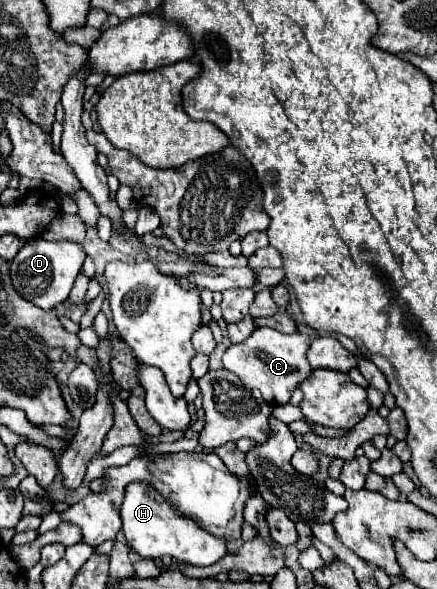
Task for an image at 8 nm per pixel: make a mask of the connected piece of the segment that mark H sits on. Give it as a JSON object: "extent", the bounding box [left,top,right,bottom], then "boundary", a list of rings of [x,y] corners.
{"extent":[121,482,227,566],"boundary":[[[131,482],[125,486],[121,520],[121,532],[125,534],[125,540],[137,550],[141,558],[175,558],[191,566],[209,566],[221,560],[227,552],[225,540],[205,532],[191,518],[181,518],[181,514],[177,514],[173,506],[169,506],[169,502],[165,502],[165,498],[153,490],[153,486],[145,486],[145,482]]]}

